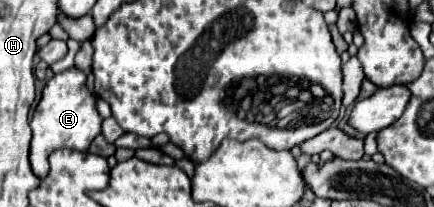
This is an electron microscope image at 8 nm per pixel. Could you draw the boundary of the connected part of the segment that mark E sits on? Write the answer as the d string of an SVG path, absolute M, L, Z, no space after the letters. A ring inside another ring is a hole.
M76 68L56 74L48 80L42 92L42 100L34 110L30 120L32 142L30 142L30 164L32 172L38 178L48 176L48 156L56 148L72 148L72 150L88 150L90 142L100 134L100 114L94 106L96 98L86 90L86 76Z

